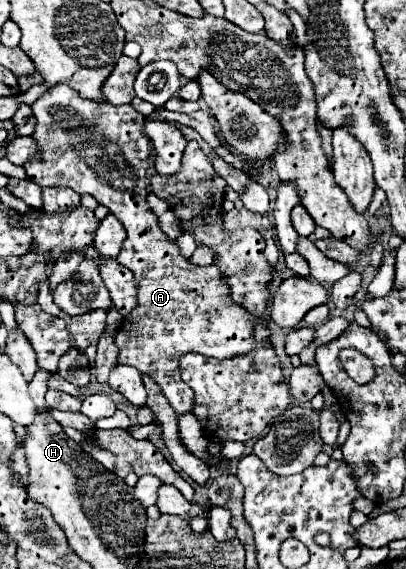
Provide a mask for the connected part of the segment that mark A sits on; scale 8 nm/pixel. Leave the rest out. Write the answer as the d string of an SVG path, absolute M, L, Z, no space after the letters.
M65 84L49 88L41 100L33 106L33 116L37 120L33 138L37 142L37 156L27 160L25 172L27 178L41 188L45 186L67 186L77 194L91 194L99 204L107 206L107 210L123 222L127 230L127 238L121 246L117 262L129 268L135 274L139 284L139 306L123 320L117 346L119 346L119 364L135 366L139 372L151 374L155 382L159 382L163 394L169 398L173 410L177 414L191 412L193 406L193 390L182 382L179 371L179 358L187 352L197 352L213 358L231 358L239 354L247 354L255 348L253 314L245 312L241 306L233 304L229 298L229 290L225 282L219 278L219 270L215 266L193 266L179 254L175 242L171 242L159 228L157 216L151 212L147 204L147 168L149 168L149 140L143 134L145 116L141 116L131 104L115 106L107 102L91 102L79 98L75 90Z

